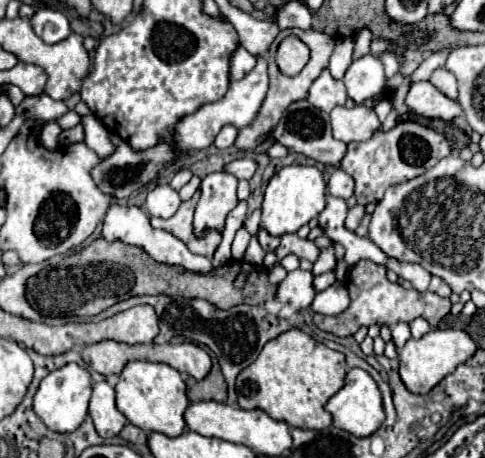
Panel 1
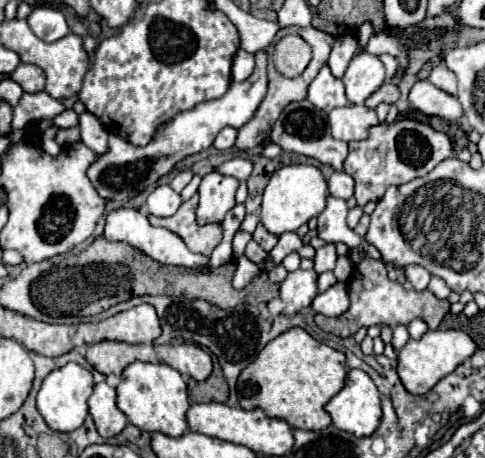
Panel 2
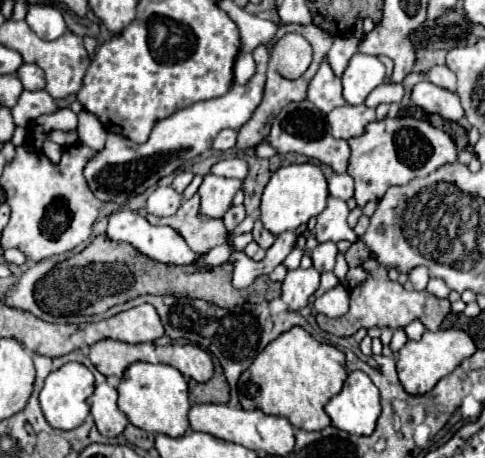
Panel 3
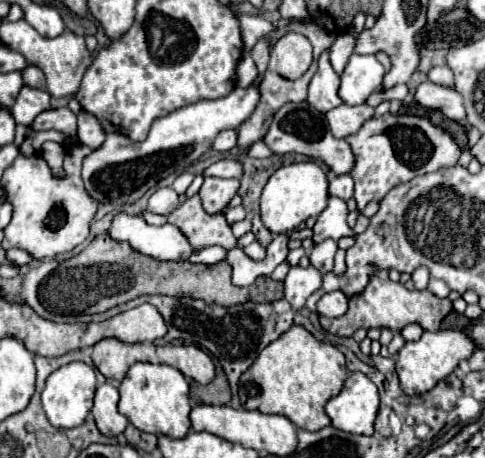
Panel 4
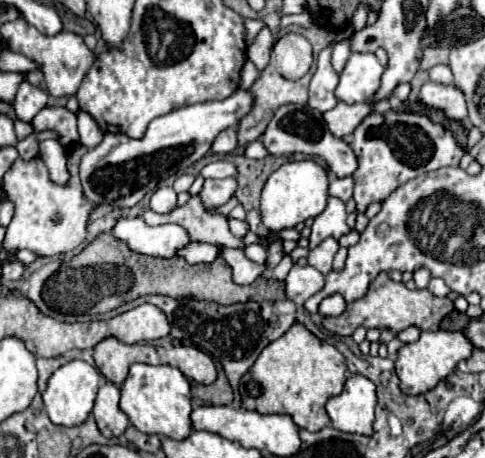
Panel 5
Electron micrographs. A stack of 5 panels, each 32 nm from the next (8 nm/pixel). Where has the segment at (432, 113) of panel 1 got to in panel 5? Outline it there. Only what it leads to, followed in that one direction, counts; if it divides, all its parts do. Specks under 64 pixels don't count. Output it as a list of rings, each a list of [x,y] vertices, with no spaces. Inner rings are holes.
[[[426,82],[420,90],[420,100],[426,106],[434,106],[434,108],[444,110],[444,114],[452,120],[468,118],[466,98],[454,84],[444,86],[444,84],[436,84],[436,82]]]

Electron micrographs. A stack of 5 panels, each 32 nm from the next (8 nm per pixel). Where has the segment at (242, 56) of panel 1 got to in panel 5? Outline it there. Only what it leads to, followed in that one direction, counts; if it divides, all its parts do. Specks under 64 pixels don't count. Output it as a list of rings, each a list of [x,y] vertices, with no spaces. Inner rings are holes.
[[[248,60],[248,64],[244,64],[244,72],[242,72],[242,88],[248,90],[248,88],[252,86],[252,82],[256,80],[256,76],[258,76],[258,70],[256,70],[256,66]]]

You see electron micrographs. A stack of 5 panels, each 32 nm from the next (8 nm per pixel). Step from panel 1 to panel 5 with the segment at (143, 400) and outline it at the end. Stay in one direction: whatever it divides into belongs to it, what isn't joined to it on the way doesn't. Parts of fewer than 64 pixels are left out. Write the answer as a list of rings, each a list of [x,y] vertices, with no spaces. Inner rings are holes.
[[[132,364],[130,374],[122,384],[120,408],[126,412],[130,422],[144,434],[168,436],[174,440],[186,440],[192,432],[190,412],[192,396],[190,382],[174,366],[150,366],[150,364]]]

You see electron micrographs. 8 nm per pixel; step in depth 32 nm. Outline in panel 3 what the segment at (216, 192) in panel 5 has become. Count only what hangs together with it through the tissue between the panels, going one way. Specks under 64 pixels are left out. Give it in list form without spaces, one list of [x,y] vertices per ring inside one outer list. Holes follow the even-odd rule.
[[[204,176],[204,182],[198,190],[202,198],[202,214],[204,216],[224,216],[232,206],[234,194],[240,190],[240,180],[222,178],[222,176]]]

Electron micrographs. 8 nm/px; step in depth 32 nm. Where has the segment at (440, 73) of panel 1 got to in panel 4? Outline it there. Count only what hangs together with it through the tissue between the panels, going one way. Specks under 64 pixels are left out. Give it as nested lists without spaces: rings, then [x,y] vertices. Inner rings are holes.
[[[434,66],[430,72],[428,72],[428,80],[434,82],[434,84],[442,84],[442,86],[454,86],[454,76],[452,76],[452,70],[448,66]]]

